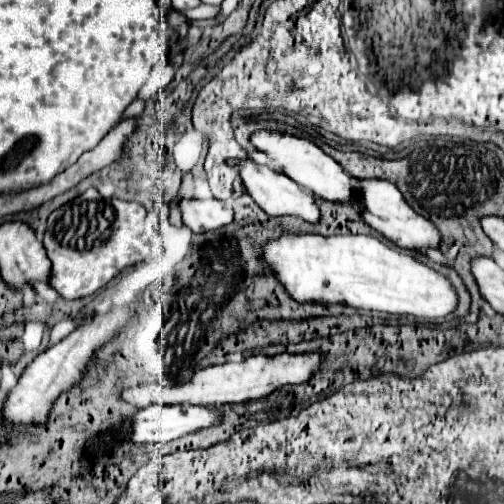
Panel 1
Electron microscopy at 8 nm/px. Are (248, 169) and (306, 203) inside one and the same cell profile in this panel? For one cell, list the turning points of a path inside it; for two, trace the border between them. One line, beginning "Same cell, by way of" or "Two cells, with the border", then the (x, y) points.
Same cell, by way of (277, 195)

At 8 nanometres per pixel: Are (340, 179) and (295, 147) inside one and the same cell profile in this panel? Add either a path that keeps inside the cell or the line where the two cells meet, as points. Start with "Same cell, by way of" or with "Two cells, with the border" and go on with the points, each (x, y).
Same cell, by way of (315, 172)

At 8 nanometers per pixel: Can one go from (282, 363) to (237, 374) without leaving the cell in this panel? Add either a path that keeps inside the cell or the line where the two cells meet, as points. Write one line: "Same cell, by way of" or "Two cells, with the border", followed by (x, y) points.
Same cell, by way of (257, 376)

